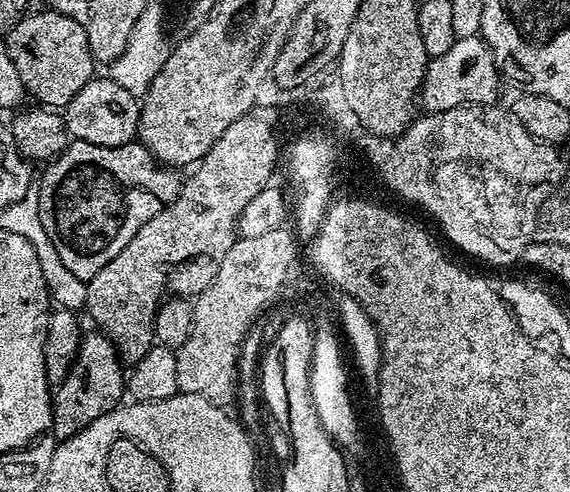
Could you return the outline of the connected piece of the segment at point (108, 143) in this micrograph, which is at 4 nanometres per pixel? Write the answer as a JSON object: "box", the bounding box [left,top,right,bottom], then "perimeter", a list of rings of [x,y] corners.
{"box":[63,75,141,147],"perimeter":[[[97,75],[92,81],[71,99],[71,103],[64,106],[63,116],[65,128],[70,138],[86,141],[87,143],[99,143],[103,147],[115,147],[126,145],[137,137],[137,124],[141,107],[138,98],[131,95],[131,91],[123,91],[119,83],[115,83],[108,76]]]}

